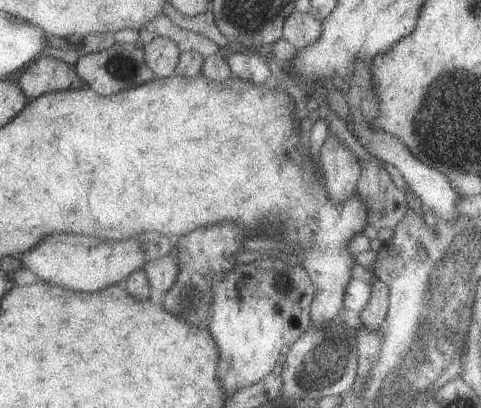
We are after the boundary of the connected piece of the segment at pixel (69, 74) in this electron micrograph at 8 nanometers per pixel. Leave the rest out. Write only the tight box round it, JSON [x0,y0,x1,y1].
[18,55,86,101]

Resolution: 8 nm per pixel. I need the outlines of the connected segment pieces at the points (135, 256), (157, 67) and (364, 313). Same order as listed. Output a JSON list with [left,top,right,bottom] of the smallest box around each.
[[25,232,144,292],[143,37,179,77],[359,275,388,330]]

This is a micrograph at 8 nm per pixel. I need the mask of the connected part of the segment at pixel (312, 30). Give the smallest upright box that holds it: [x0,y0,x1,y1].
[282,11,321,50]

